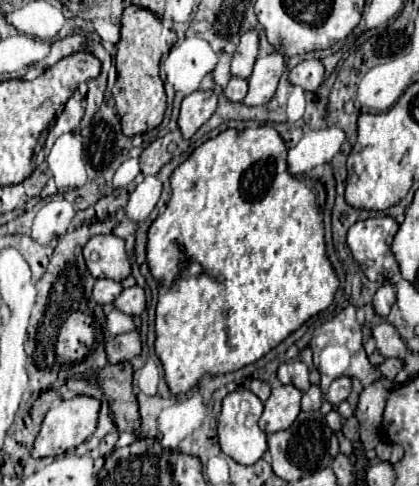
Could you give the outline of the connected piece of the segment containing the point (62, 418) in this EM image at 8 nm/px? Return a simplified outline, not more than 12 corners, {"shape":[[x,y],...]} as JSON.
{"shape":[[97,399],[57,401],[31,455],[57,457],[97,427]]}

